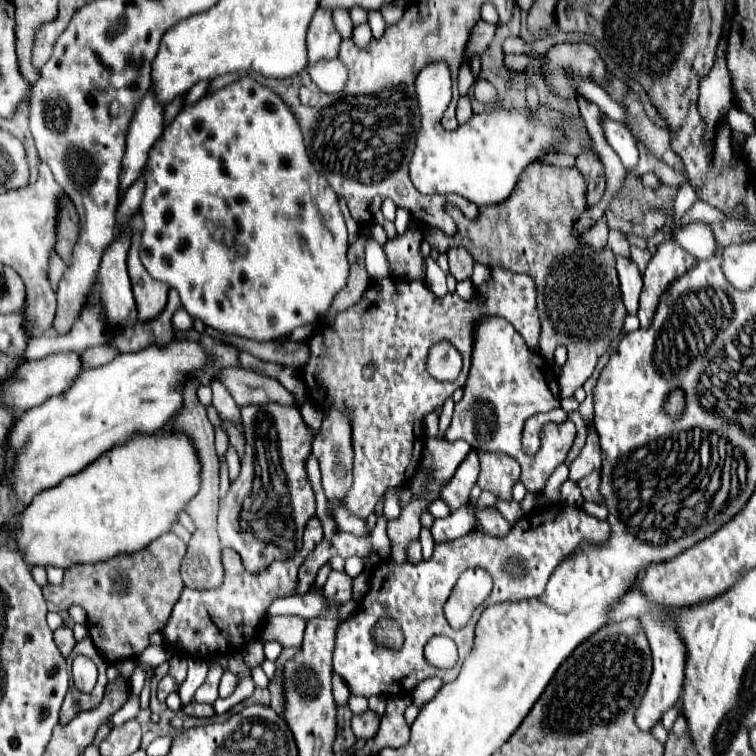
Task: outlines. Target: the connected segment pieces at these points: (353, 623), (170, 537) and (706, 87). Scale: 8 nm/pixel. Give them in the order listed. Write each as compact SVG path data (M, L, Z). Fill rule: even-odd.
M552 505L550 509L538 511L536 515L526 515L524 519L520 519L512 531L506 537L488 537L488 535L478 535L478 531L472 531L460 539L448 541L448 543L441 543L434 546L432 557L428 560L423 560L418 565L412 563L393 563L391 561L383 561L376 565L370 575L370 586L368 593L364 595L364 599L360 601L360 607L354 611L354 615L350 615L350 619L344 619L338 627L336 633L336 649L334 649L334 671L338 675L342 675L342 679L346 681L348 689L352 695L360 695L360 697L372 697L372 695L410 695L410 691L428 677L442 677L444 683L454 681L458 677L460 665L466 659L466 655L472 649L472 641L474 641L474 627L478 617L482 615L484 607L492 605L492 603L502 603L502 601L520 601L520 599L528 599L528 597L538 597L542 595L552 571L556 569L556 565L568 557L570 553L576 551L576 547L582 541L590 541L590 543L604 543L610 537L610 525L606 521L596 519L594 515L588 515L584 509L576 509L576 507L566 507L566 505ZM508 559L518 559L518 565L524 567L524 577L516 579L512 575L508 575L504 571L506 561ZM470 567L484 567L488 569L488 573L494 577L494 591L490 593L490 599L486 599L486 605L480 607L480 611L474 611L474 615L470 617L468 625L464 629L454 631L442 613L442 607L446 603L446 599L450 597L452 587L456 585L458 577L470 569ZM380 617L390 617L390 619L398 619L398 625L404 633L404 645L400 649L388 649L378 645L372 637L372 631L378 623ZM434 635L446 635L450 637L456 647L458 647L458 661L460 665L454 665L452 669L438 669L432 667L426 657L424 657L424 645L428 643L430 637Z
M166 533L142 551L120 553L102 563L68 567L64 573L64 583L46 583L42 587L44 597L64 611L68 611L70 605L80 605L88 615L88 631L100 655L108 663L126 661L138 657L150 645L150 633L156 633L166 625L174 605L178 603L184 589L180 577L180 563L184 553L184 541L174 533Z
M722 37L718 43L716 51L716 63L712 71L702 79L700 83L700 111L704 121L708 123L708 135L714 135L714 125L716 121L734 105L732 103L732 91L730 91L730 75L726 67L726 49L728 49L728 39Z

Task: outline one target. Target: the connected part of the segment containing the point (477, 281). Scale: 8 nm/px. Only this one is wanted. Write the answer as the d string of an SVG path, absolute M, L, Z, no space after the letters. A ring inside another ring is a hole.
M476 263L474 265L474 273L472 273L472 283L476 285L476 287L480 287L480 285L484 285L488 279L490 279L490 269L488 267L484 267L482 263Z

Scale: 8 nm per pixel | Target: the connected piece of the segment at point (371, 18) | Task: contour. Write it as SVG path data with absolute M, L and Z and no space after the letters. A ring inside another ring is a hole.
M370 11L370 13L368 13L368 25L370 25L370 29L372 29L372 37L374 37L374 39L382 37L382 33L384 33L384 29L386 29L386 23L384 23L384 19L382 19L382 15L380 15L378 11Z

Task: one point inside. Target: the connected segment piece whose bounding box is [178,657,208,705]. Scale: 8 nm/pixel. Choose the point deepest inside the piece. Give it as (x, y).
(197, 668)

